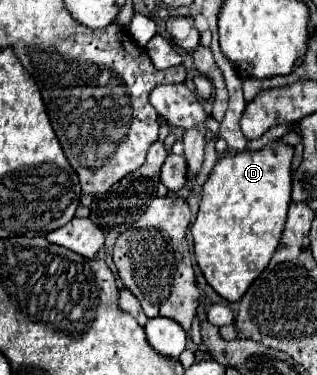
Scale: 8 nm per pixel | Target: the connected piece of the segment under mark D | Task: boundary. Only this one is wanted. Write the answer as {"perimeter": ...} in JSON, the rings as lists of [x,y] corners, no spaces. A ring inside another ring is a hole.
{"perimeter":[[[272,140],[262,150],[254,152],[244,150],[236,154],[226,154],[216,162],[214,170],[210,172],[208,180],[202,186],[200,210],[194,224],[190,226],[194,240],[194,256],[206,282],[228,302],[238,302],[242,298],[242,294],[256,280],[256,276],[268,266],[268,260],[272,258],[272,252],[278,246],[290,204],[292,156],[294,146],[284,144],[282,140]]]}

